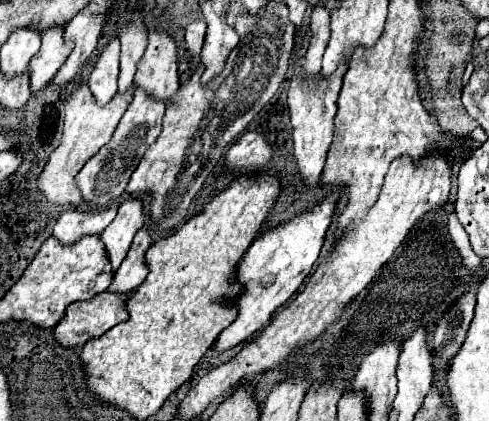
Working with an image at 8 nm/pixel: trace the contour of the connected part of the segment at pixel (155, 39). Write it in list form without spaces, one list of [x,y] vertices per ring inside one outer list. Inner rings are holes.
[[[150,28],[148,48],[140,60],[136,78],[136,88],[144,90],[150,98],[168,104],[180,88],[176,44],[168,32]]]

